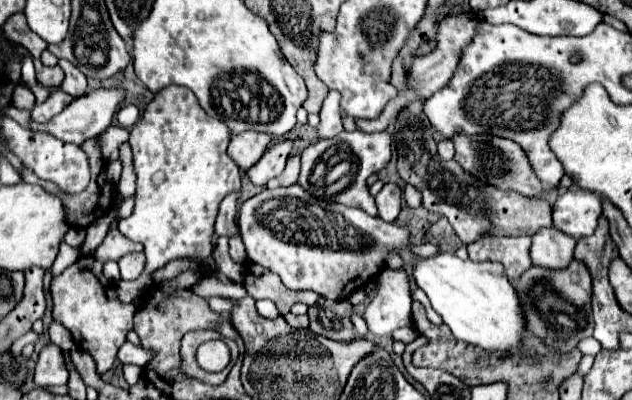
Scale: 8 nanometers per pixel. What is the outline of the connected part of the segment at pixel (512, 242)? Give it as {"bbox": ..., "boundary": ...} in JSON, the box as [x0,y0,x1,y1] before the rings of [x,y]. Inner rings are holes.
{"bbox":[468,235,532,279],"boundary":[[[486,235],[468,245],[468,255],[474,261],[500,261],[510,279],[522,277],[522,273],[532,267],[530,237]]]}

